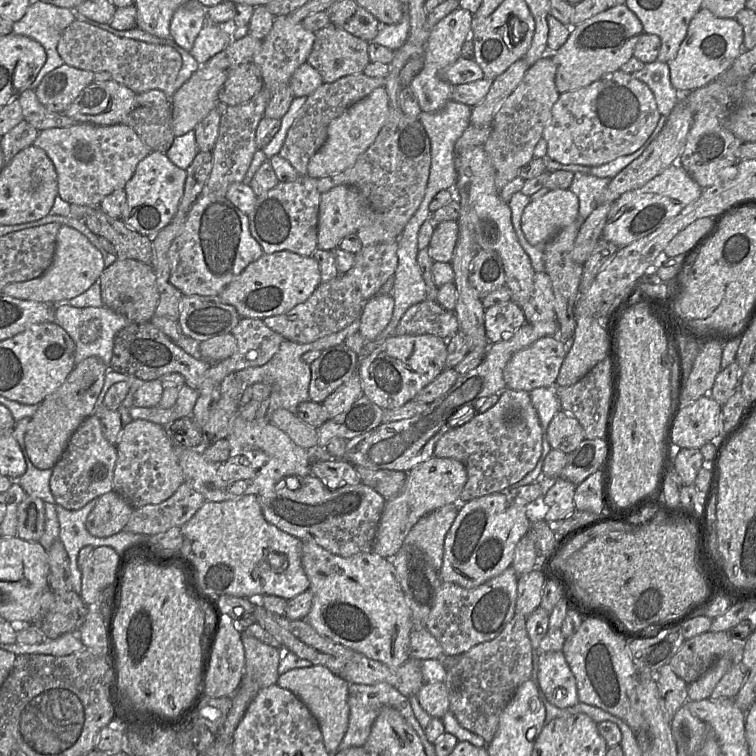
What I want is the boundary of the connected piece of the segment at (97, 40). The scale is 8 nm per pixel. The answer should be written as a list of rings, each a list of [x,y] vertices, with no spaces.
[[[78,19],[63,30],[57,50],[64,62],[72,67],[94,73],[109,72],[114,81],[136,94],[158,89],[169,99],[176,91],[175,82],[182,66],[180,54],[170,45],[118,37]]]

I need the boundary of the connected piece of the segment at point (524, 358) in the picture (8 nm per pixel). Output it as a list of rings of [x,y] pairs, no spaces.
[[[559,336],[543,337],[510,358],[504,370],[506,388],[531,392],[536,388],[554,386],[564,359],[565,344]]]

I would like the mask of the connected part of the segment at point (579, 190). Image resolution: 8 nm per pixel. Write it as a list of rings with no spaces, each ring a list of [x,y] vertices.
[[[575,172],[569,188],[579,199],[579,217],[583,223],[591,212],[600,205],[600,197],[606,191],[611,179],[593,174]]]

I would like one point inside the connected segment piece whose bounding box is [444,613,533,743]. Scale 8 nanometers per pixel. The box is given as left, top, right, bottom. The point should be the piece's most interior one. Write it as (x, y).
(480, 684)

